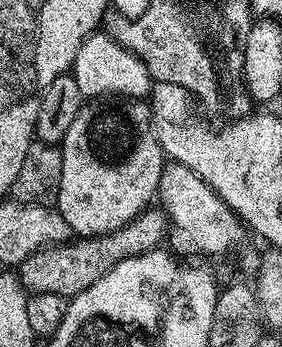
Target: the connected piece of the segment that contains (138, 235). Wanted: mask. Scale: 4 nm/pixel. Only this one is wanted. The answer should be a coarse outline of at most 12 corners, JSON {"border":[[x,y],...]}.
{"border":[[150,206],[111,234],[73,238],[19,265],[30,293],[72,298],[119,262],[160,249]]}

